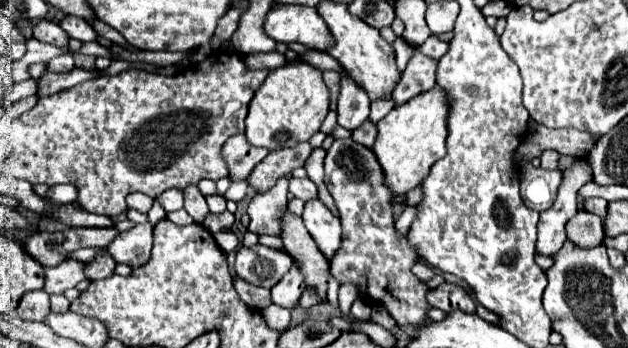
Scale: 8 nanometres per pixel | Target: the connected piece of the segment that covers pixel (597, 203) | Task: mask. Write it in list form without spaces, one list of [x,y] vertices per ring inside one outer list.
[[[592,197],[592,199],[584,199],[584,209],[590,211],[590,213],[596,213],[598,217],[606,217],[606,207],[608,207],[608,201],[602,199],[602,197]]]

